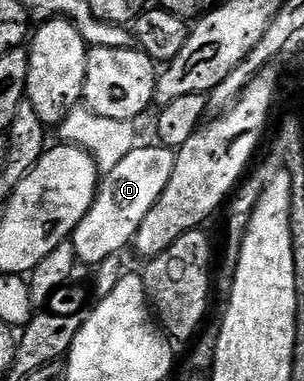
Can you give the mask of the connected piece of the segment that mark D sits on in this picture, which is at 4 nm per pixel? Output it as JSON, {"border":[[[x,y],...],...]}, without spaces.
{"border":[[[154,144],[135,146],[113,171],[102,178],[94,203],[70,238],[76,260],[82,266],[97,267],[105,259],[118,256],[126,246],[128,248],[141,223],[165,191],[175,170],[176,152],[162,144]]]}

